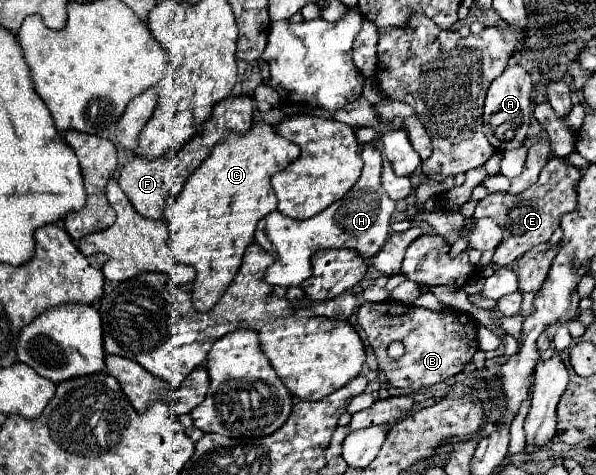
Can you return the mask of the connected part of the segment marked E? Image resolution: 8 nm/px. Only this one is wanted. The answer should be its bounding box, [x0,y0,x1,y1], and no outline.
[473,158,579,266]

